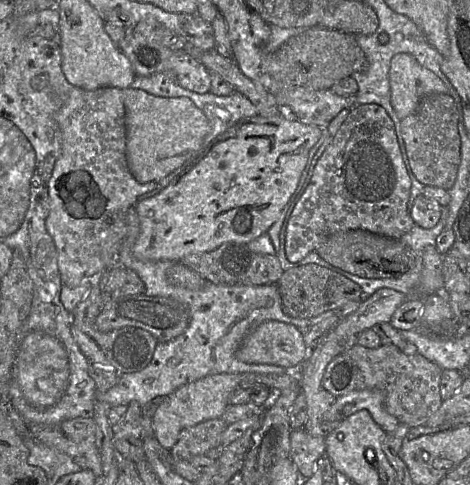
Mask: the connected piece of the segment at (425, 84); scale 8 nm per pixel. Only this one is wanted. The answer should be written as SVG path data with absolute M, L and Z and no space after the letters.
M408 53L396 54L390 67L391 102L400 120L414 112L419 101L431 93L447 93L445 83Z

